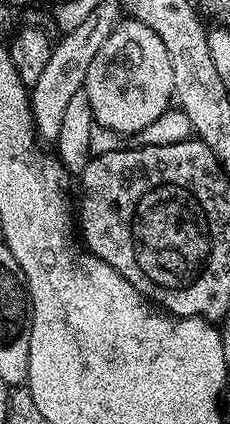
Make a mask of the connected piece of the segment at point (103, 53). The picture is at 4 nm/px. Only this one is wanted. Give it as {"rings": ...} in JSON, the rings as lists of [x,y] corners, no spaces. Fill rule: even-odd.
{"rings":[[[121,20],[87,69],[83,93],[87,96],[89,107],[96,125],[114,130],[122,136],[134,136],[143,128],[160,122],[174,101],[173,77],[171,76],[171,60],[167,56],[167,48],[147,24],[136,20]]]}

